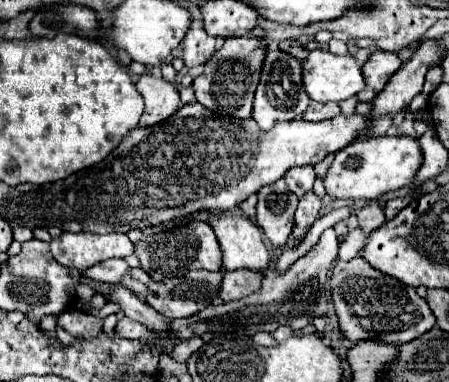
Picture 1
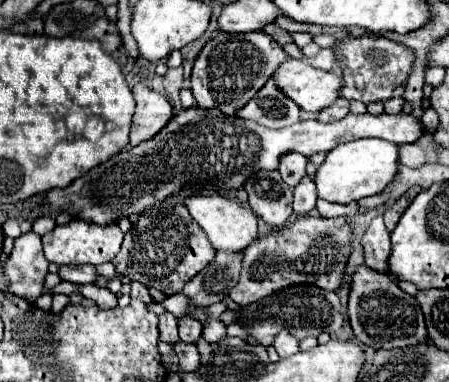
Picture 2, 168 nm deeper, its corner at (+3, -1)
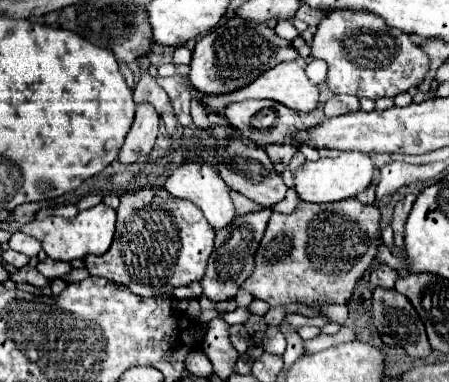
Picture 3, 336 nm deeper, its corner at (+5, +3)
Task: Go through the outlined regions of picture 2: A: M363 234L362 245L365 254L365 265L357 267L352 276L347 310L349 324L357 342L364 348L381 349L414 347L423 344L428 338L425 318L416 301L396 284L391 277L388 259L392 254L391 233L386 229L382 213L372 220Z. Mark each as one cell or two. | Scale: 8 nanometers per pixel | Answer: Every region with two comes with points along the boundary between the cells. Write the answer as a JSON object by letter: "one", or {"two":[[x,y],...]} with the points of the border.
{"A":{"two":[[365,265],[375,271],[390,275]]}}

